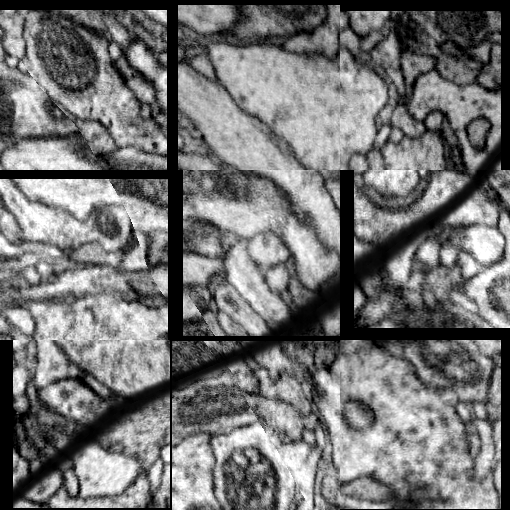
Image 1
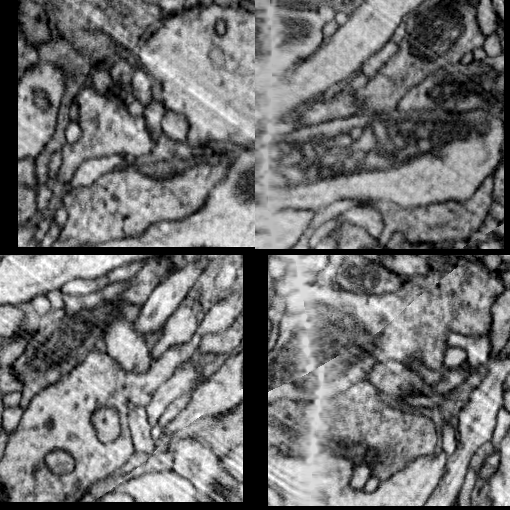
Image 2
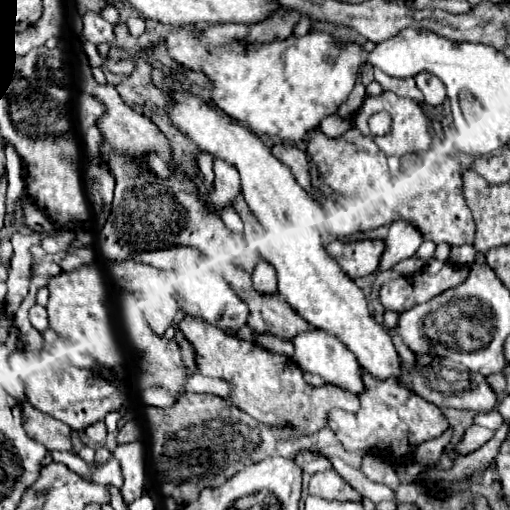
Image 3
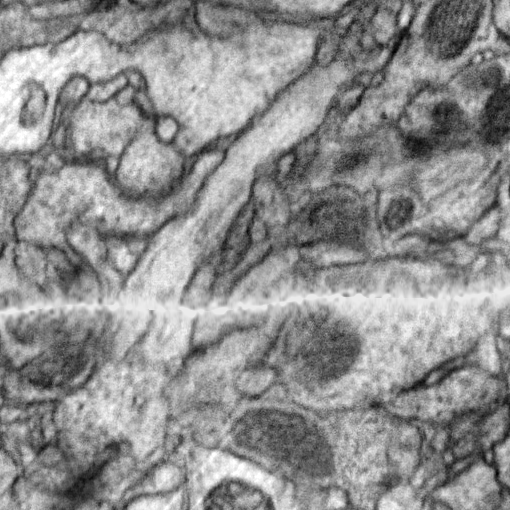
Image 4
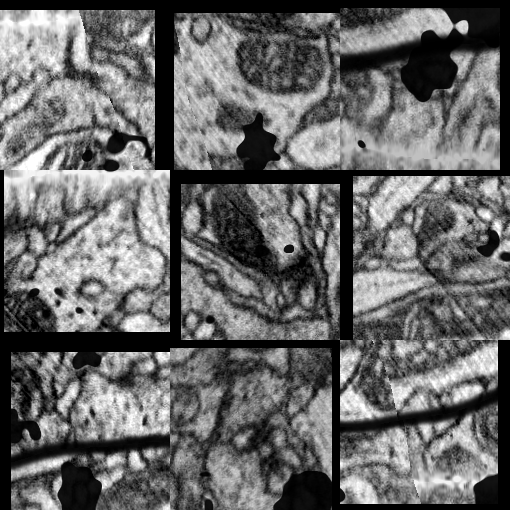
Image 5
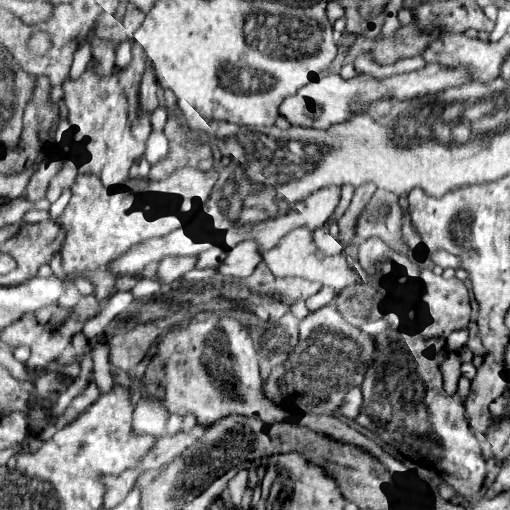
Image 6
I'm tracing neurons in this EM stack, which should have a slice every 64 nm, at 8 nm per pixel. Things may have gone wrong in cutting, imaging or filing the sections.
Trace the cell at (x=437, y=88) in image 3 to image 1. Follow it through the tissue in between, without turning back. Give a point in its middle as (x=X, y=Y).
(x=432, y=121)

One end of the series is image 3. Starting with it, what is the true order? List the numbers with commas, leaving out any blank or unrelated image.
3, 4, 1, 2, 5, 6

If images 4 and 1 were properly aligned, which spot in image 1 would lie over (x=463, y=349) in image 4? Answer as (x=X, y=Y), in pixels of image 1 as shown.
(x=70, y=357)

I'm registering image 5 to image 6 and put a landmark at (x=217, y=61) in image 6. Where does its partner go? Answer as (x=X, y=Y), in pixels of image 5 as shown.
(x=215, y=98)

